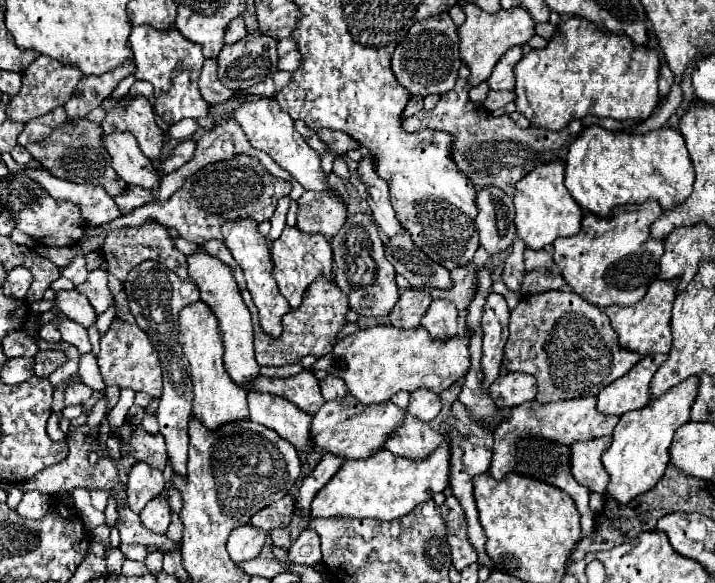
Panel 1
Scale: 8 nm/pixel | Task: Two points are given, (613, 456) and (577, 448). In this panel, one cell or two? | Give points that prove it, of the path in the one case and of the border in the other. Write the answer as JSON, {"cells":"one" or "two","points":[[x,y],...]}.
{"cells":"two","points":[[605,494],[610,482],[610,474],[602,463],[602,455],[610,447],[612,436]]}

